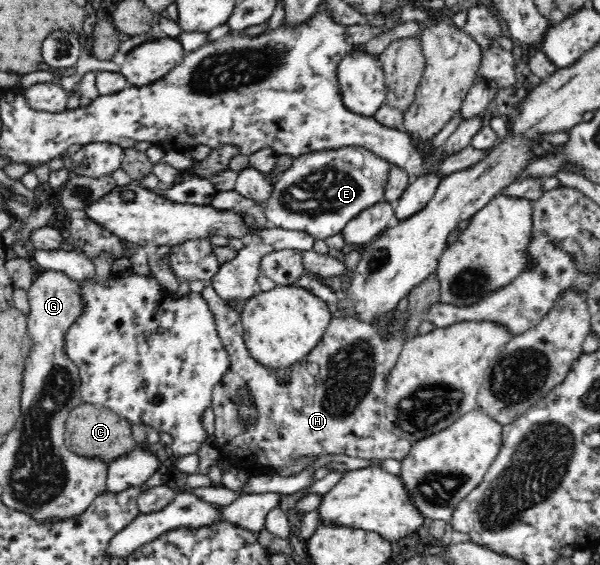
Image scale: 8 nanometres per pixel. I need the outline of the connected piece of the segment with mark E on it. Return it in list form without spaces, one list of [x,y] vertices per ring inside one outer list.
[[[358,146],[298,155],[298,157],[293,157],[290,167],[279,173],[271,182],[269,196],[263,201],[263,215],[274,227],[303,231],[317,240],[325,240],[327,237],[342,232],[348,221],[354,219],[364,209],[385,201],[384,191],[392,165],[393,163],[382,159],[378,154]]]

